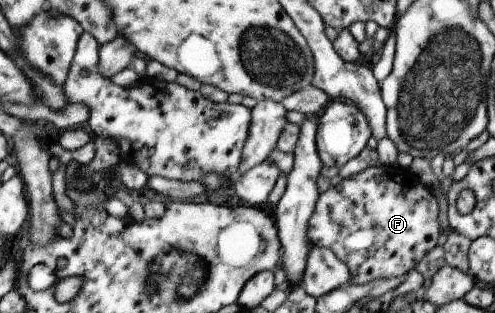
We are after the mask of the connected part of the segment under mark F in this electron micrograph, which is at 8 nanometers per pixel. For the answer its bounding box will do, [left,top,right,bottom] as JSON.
[307,165,440,285]

